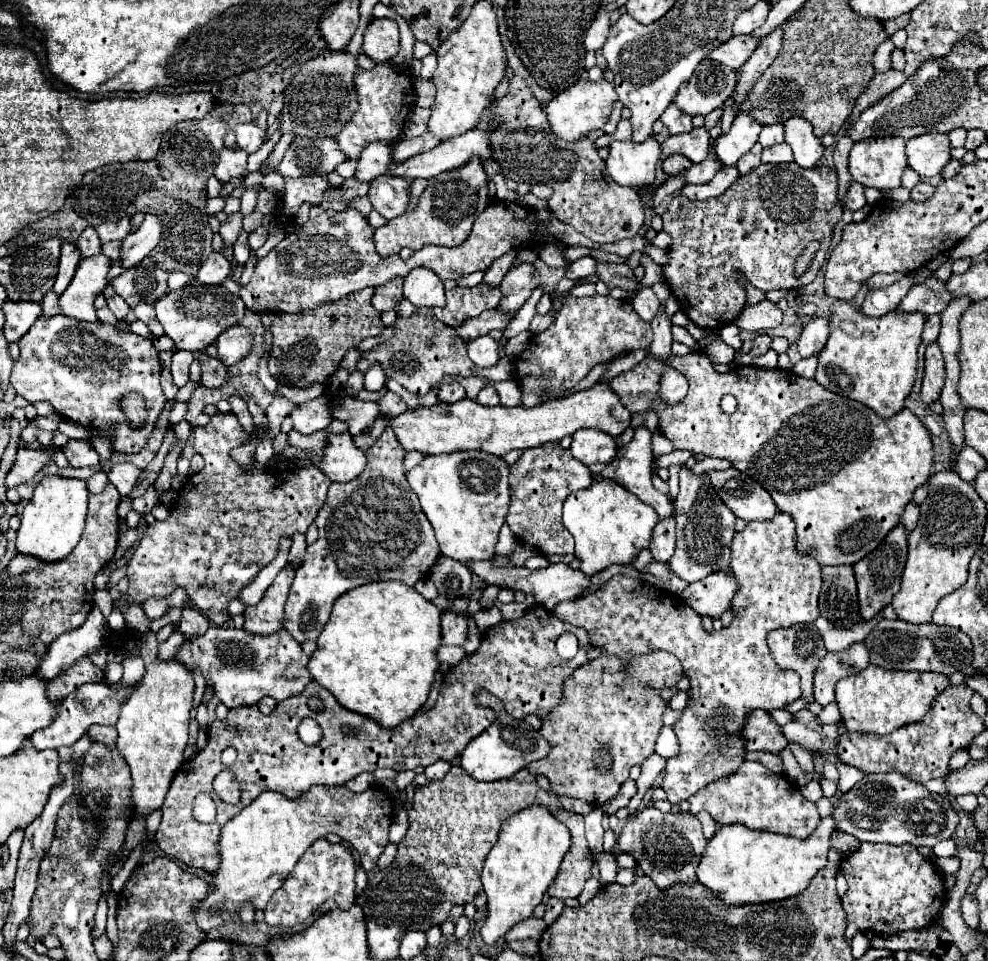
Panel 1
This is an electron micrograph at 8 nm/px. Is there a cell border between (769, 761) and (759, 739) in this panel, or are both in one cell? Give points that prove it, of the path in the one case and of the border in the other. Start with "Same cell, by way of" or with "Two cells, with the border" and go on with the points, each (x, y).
Two cells, with the border (747, 752), (763, 751), (767, 752), (767, 754), (779, 755)

